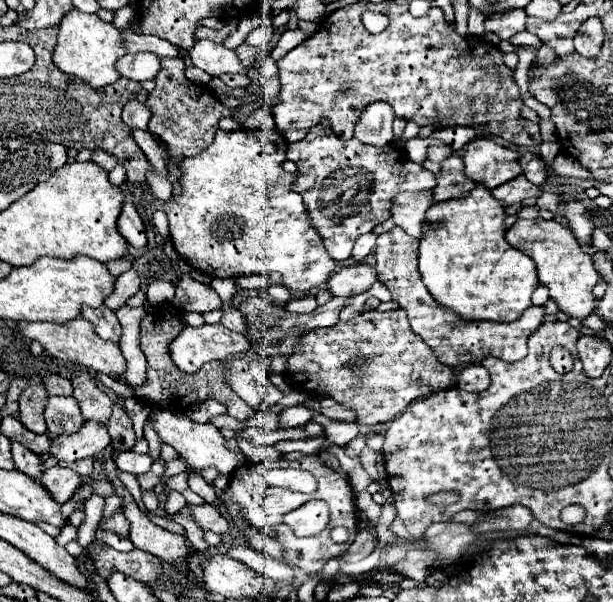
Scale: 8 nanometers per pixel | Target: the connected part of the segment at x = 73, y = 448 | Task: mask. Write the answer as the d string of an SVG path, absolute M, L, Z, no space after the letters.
M86 421L84 427L74 435L58 435L58 437L52 437L52 441L54 445L50 453L40 455L42 461L48 459L48 455L52 455L52 457L58 457L60 461L72 463L104 451L112 443L112 437L108 435L108 425L98 421Z

